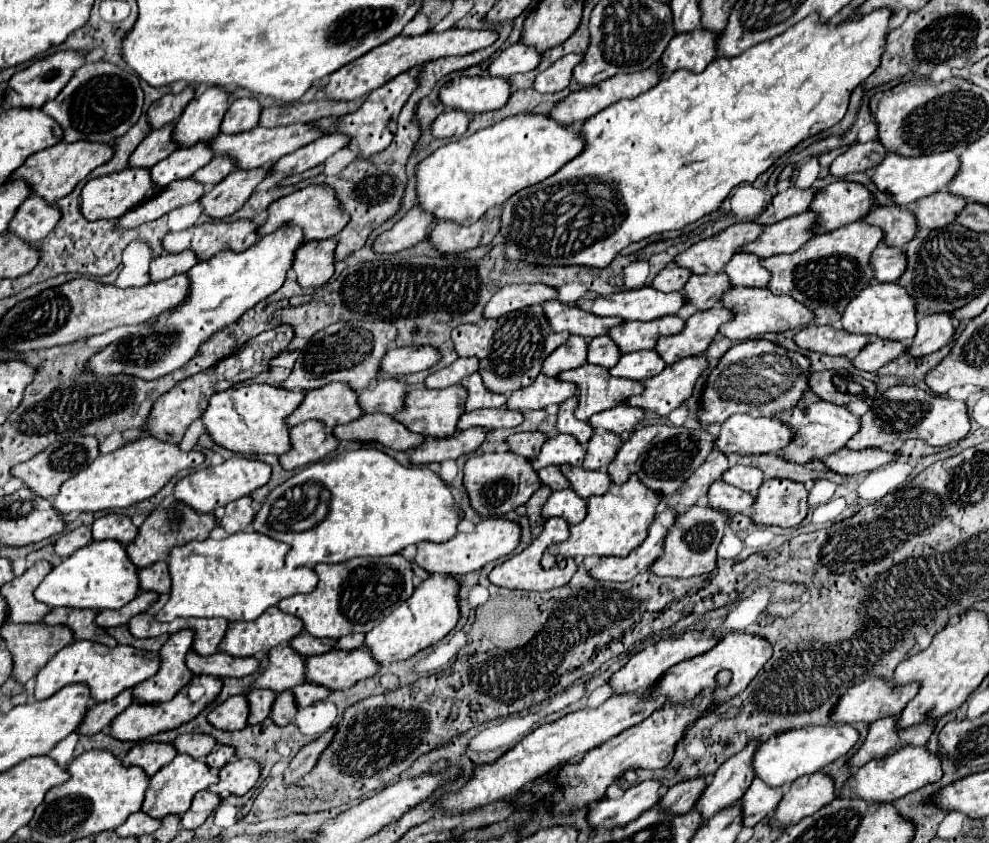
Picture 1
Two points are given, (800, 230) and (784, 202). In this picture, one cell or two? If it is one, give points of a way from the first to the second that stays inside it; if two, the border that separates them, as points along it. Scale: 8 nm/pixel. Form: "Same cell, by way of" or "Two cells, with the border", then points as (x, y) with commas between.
Two cells, with the border (765, 226), (778, 223), (778, 221), (782, 221), (782, 219), (798, 216), (800, 213), (805, 213), (809, 210)

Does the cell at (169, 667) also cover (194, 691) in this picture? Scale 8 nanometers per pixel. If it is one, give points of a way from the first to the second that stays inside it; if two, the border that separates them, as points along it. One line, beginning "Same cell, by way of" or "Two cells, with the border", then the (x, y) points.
Two cells, with the border (133, 702), (140, 702), (141, 704), (165, 703), (173, 699), (174, 695), (184, 685), (187, 685), (193, 676)

